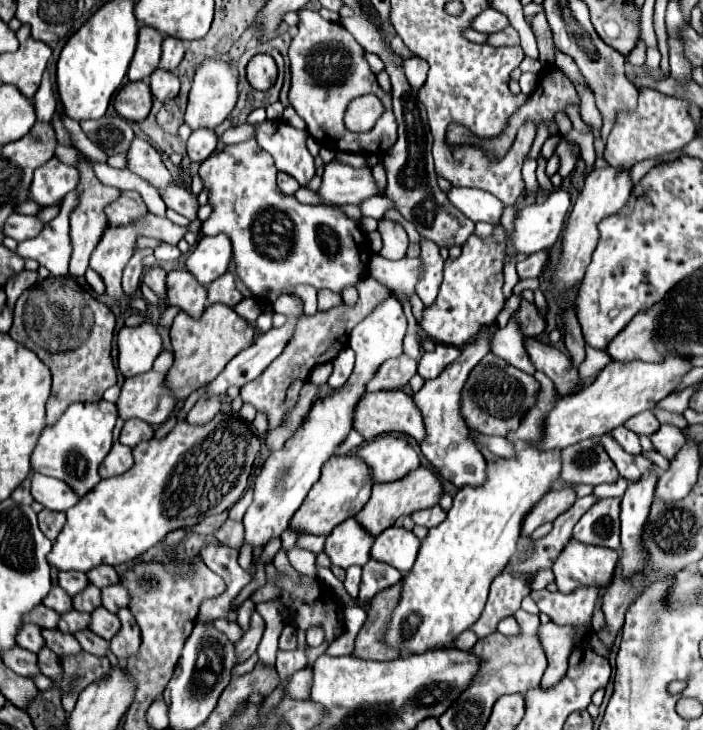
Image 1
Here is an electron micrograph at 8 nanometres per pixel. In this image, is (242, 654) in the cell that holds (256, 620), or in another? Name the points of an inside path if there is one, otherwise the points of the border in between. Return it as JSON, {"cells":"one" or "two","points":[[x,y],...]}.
{"cells":"one","points":[[244,645]]}

